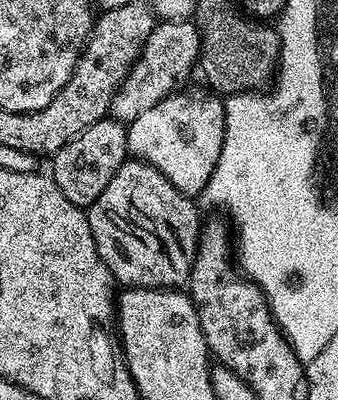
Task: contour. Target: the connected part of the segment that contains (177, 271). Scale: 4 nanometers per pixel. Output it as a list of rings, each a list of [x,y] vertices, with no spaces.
[[[136,157],[130,158],[111,177],[111,182],[91,206],[87,208],[91,237],[95,237],[95,249],[107,265],[118,284],[125,287],[168,287],[180,288],[189,282],[189,270],[197,255],[197,207],[190,196],[184,195],[159,169]]]

